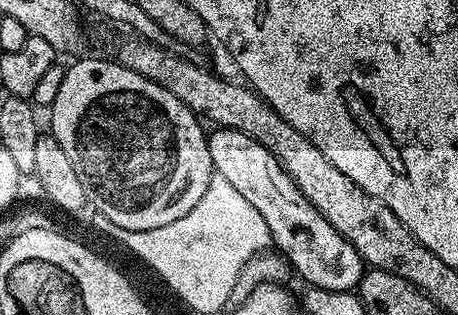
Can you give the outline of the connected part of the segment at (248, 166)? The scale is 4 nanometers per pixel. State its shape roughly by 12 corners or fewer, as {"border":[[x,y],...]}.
{"border":[[208,132],[216,174],[267,221],[309,287],[367,270],[259,141]]}

